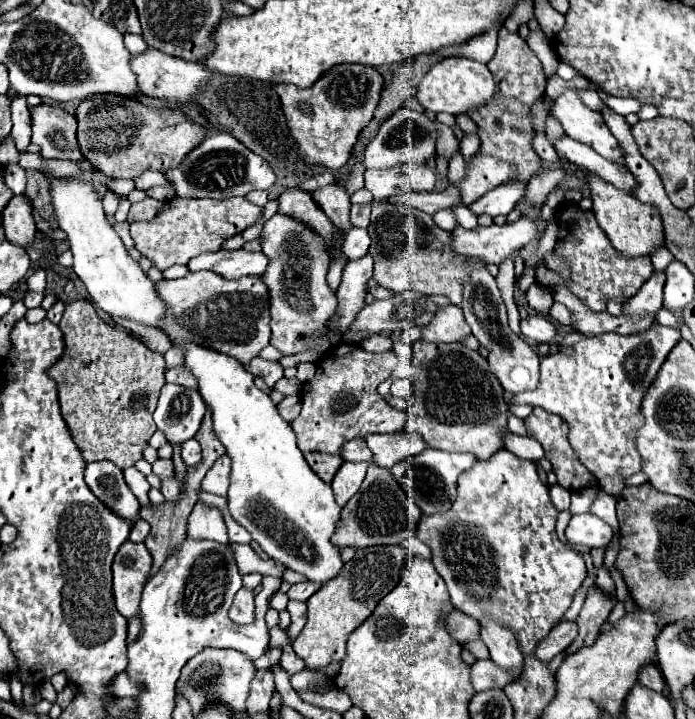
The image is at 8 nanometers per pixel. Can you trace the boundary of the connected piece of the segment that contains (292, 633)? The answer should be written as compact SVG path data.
M291 600L289 606L287 606L287 610L291 614L291 626L287 630L287 636L293 640L295 636L299 636L299 632L305 626L305 620L307 620L307 604L305 602L297 602L297 600Z

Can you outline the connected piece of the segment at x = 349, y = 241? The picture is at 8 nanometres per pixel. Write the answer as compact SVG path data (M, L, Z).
M351 228L347 232L343 252L347 254L349 260L357 260L357 258L363 258L367 254L369 244L371 244L371 238L369 238L367 228Z

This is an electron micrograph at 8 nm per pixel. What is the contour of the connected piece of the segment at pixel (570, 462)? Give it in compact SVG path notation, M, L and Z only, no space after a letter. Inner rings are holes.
M533 408L533 414L525 420L525 428L527 428L527 436L535 438L541 442L543 450L545 450L545 458L551 462L553 466L553 472L557 476L557 482L559 486L563 486L565 490L569 492L579 492L583 488L589 488L589 486L597 486L597 480L595 476L579 462L579 458L575 456L569 440L567 440L567 432L569 432L569 426L563 418L543 410L543 408Z

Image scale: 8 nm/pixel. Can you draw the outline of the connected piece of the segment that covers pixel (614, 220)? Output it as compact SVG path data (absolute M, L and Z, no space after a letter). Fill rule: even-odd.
M593 174L589 176L589 186L591 186L595 218L619 254L623 254L627 258L649 256L653 250L663 246L663 226L661 226L659 214L655 214L653 206L647 206L647 204L639 202L635 196L615 190L615 186L611 186L609 182L603 182L601 178L595 178Z

